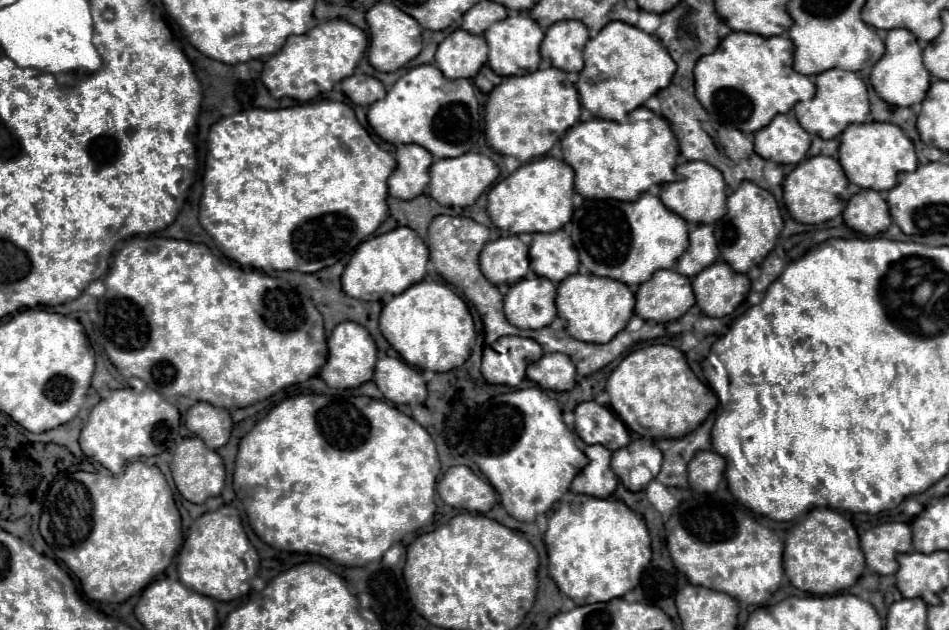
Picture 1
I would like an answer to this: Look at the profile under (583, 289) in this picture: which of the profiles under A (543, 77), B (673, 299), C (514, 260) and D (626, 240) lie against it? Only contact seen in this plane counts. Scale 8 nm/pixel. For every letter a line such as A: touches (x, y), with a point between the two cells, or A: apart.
A: apart
B: touches (634, 304)
C: apart
D: touches (607, 277)

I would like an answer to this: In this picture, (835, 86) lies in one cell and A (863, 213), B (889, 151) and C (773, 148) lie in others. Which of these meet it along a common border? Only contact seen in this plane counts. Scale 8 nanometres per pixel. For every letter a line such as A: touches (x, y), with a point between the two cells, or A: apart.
A: apart
B: touches (850, 124)
C: touches (801, 125)

